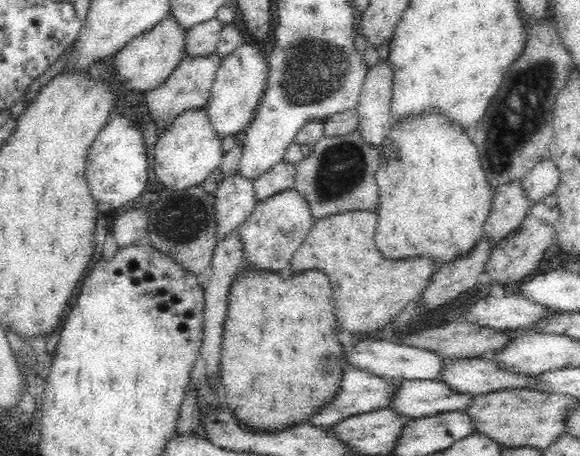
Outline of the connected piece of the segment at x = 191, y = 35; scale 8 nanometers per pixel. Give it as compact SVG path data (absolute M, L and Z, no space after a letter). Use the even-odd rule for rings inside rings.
M214 17L202 24L193 26L185 33L184 48L182 48L184 55L207 57L209 54L214 53L224 25Z

